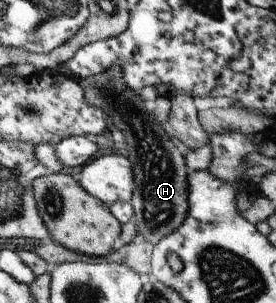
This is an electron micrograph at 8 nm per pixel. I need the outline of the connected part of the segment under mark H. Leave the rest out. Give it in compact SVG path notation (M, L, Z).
M105 72L96 73L91 77L80 80L84 91L85 101L98 107L106 116L110 129L120 130L124 136L122 147L128 151L126 158L132 165L133 189L130 206L133 208L133 218L136 234L149 242L153 247L161 238L169 235L184 220L187 213L187 170L183 161L183 151L172 142L168 130L155 121L153 114L148 114L139 93L130 90L121 79L110 79Z

